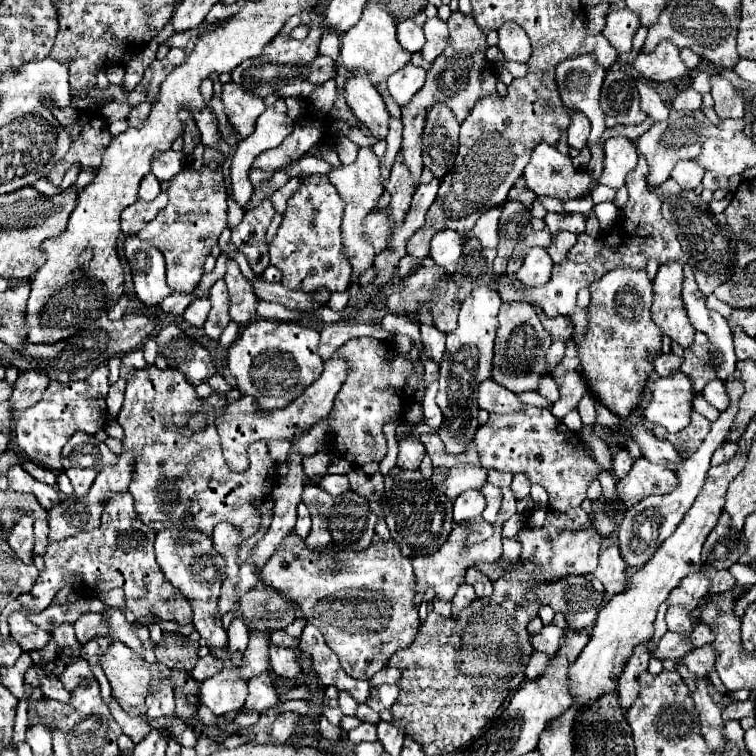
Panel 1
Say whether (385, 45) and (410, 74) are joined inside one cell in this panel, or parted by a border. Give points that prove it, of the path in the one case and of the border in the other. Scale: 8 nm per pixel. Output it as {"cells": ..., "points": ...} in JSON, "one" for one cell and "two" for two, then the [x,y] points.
{"cells":"two","points":[[402,106],[391,97],[387,81],[393,73],[400,71],[405,65],[414,61]]}

